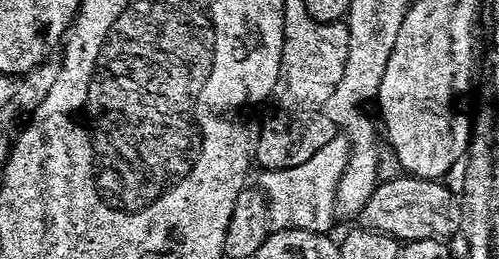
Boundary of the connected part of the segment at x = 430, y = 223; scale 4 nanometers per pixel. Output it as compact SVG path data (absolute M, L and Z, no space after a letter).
M398 173L393 179L382 179L378 186L364 201L364 207L356 216L357 226L368 231L379 231L399 241L411 239L440 239L450 241L454 234L459 234L464 223L464 208L459 196L445 187L445 182L436 179L418 179L414 175Z

